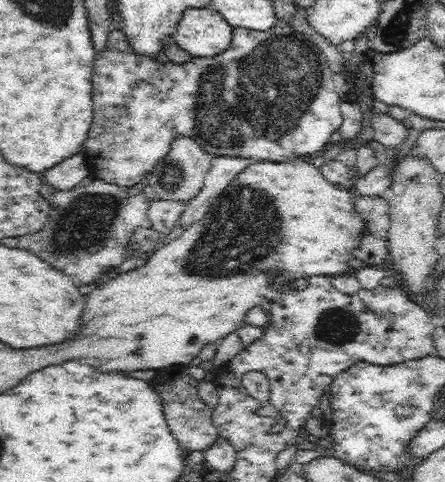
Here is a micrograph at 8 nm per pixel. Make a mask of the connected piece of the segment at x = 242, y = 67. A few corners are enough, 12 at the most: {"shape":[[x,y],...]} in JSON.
{"shape":[[277,23],[184,63],[112,30],[90,172],[133,187],[191,137],[309,159],[342,123],[332,70]]}

